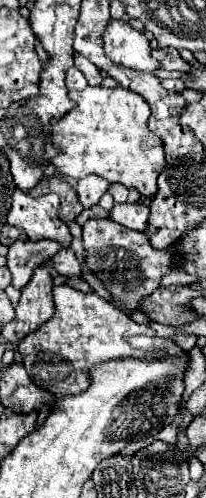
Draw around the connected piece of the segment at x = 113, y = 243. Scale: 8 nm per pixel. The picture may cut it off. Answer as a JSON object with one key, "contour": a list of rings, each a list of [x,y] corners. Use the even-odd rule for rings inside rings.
{"contour":[[[88,219],[82,225],[82,231],[88,267],[98,275],[112,297],[126,305],[128,311],[136,311],[138,301],[144,295],[156,291],[156,287],[160,285],[160,277],[168,271],[168,265],[176,253],[174,249],[152,249],[146,235],[142,235],[140,231],[132,231],[112,219]]]}

